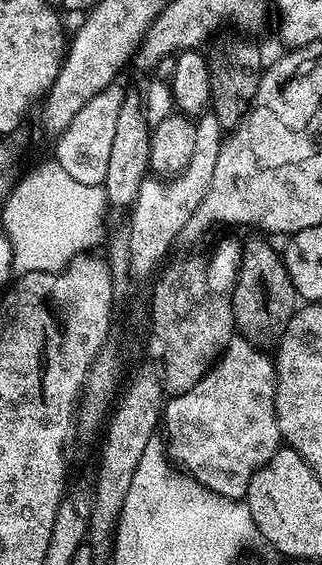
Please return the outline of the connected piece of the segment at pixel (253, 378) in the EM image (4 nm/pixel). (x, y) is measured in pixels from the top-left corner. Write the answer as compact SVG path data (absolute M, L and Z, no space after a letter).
M236 334L215 365L185 394L172 396L166 401L161 421L162 431L167 431L165 443L170 457L182 471L230 500L243 500L251 475L273 456L281 446L277 414L275 413L275 366L272 357L262 348L254 348L248 340Z

